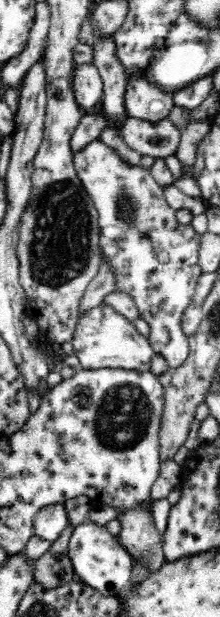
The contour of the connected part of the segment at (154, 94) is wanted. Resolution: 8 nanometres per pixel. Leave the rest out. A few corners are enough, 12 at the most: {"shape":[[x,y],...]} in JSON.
{"shape":[[143,74],[128,79],[129,116],[155,123],[167,119],[173,96]]}

